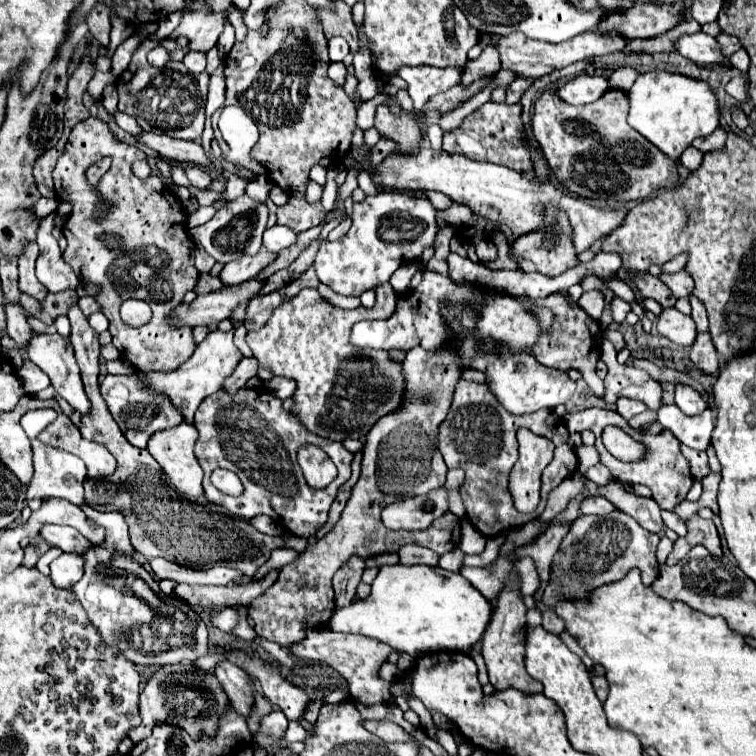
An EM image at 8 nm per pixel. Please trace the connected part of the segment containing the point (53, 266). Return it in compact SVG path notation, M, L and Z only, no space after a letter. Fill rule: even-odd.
M51 212L49 216L41 218L37 228L37 244L41 248L41 256L37 258L37 278L53 294L77 290L79 286L79 278L75 276L73 268L63 262L59 244L51 234L55 226L55 214L57 212Z

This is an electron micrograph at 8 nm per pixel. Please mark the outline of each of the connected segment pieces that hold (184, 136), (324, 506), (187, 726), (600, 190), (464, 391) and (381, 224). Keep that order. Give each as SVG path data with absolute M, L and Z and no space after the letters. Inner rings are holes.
M145 40L133 54L129 68L117 78L119 110L135 116L147 132L155 132L155 128L159 128L157 132L179 132L181 140L195 140L203 132L209 74L193 74L183 62L169 62L165 68L153 68L147 62L147 54L159 44L159 40Z
M243 386L237 394L221 390L215 396L209 396L207 400L203 400L203 406L199 406L195 414L195 428L199 432L199 438L195 442L195 456L205 472L205 498L243 520L255 518L257 514L267 514L277 520L283 530L299 538L315 536L315 532L327 522L327 514L335 500L337 488L351 476L353 454L347 452L341 442L321 438L307 430L297 416L283 408L281 398L261 388L250 389ZM223 420L229 420L231 426L227 426ZM305 442L321 446L339 470L339 476L325 490L313 490L301 474L295 456L297 448ZM215 468L229 468L237 472L245 486L245 492L237 498L219 492L209 482L209 476Z
M181 662L177 666L161 666L153 672L149 682L145 684L141 698L139 698L139 710L141 710L141 724L131 728L129 736L133 742L141 742L141 738L147 738L151 734L153 722L167 722L177 724L183 730L189 730L189 734L197 736L201 732L215 732L217 718L221 716L221 710L225 710L227 696L223 694L223 688L217 678L209 676L207 672L197 672L191 662Z
M611 88L607 90L597 102L583 104L583 106L571 106L561 102L557 94L543 92L539 100L535 102L535 116L531 124L535 122L535 138L553 170L561 186L565 186L571 194L593 198L593 200L643 200L649 194L673 188L679 182L677 174L677 162L671 160L667 154L663 154L655 144L651 144L645 136L637 134L627 124L627 112L629 112L629 98L627 92Z
M459 380L455 386L451 410L439 426L439 444L437 446L445 458L447 468L451 468L451 470L461 468L465 472L465 482L459 486L459 494L465 504L467 518L483 536L497 536L511 528L523 526L525 522L535 520L545 510L545 504L541 504L533 514L521 514L513 504L513 498L511 498L511 492L507 486L511 468L517 462L515 432L519 428L519 422L549 422L549 434L559 436L559 438L555 438L557 440L555 458L549 466L549 488L543 488L543 500L547 500L549 492L553 488L557 488L577 468L577 456L567 446L569 432L567 432L565 420L559 418L555 412L539 410L535 414L513 416L499 402L495 402L493 394L489 392L489 388L485 384ZM491 498L503 500L503 504L489 504Z
M385 190L353 206L351 230L339 242L325 240L313 266L319 280L335 292L361 296L361 292L371 290L377 284L385 284L403 262L419 260L425 248L435 248L437 232L437 208L429 202L429 198Z

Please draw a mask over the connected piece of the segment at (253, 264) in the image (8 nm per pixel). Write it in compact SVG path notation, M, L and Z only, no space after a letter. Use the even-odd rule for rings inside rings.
M265 248L259 250L259 254L255 256L249 256L249 258L239 258L237 262L229 262L223 266L221 274L219 274L219 280L223 286L235 286L235 284L241 284L249 278L255 278L267 264L271 264L275 260L277 254L273 252L267 252Z

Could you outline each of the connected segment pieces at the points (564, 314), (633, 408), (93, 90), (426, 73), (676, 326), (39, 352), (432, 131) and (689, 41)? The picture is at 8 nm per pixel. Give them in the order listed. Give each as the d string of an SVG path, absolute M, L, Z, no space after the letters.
M551 294L545 300L531 300L531 298L521 298L521 302L525 302L525 306L529 304L537 304L537 306L549 306L555 314L555 322L553 322L553 330L549 334L545 334L545 338L541 338L541 342L533 348L533 356L549 366L549 368L559 368L559 370L567 370L567 368L577 368L583 376L583 380L589 384L589 388L593 390L593 394L597 398L601 398L603 394L603 380L595 374L595 364L601 356L601 326L597 320L593 320L589 314L585 314L585 310L581 310L579 306L571 306L565 296L561 294Z
M623 397L617 400L617 412L623 416L623 418L627 418L627 420L631 420L633 416L642 413L647 409L646 405L635 399Z
M98 70L95 71L93 78L89 81L87 86L87 91L89 94L96 100L100 100L102 97L102 93L104 88L114 82L114 77L111 71L102 73Z
M401 66L397 70L409 86L409 96L413 100L413 112L425 110L431 96L445 92L459 84L461 68L433 68L433 66Z
M663 308L659 318L657 318L657 330L661 336L669 338L671 342L679 344L679 346L691 346L695 336L697 336L697 328L691 316L681 314L675 308Z
M33 334L31 340L25 344L25 352L27 352L27 358L33 360L51 378L51 384L55 386L55 392L61 398L65 398L77 412L81 412L81 416L91 414L91 402L81 382L81 372L73 356L73 346L65 338L61 338L59 334Z
M433 124L427 128L427 138L431 140L433 150L441 150L441 136L443 136L443 130L439 124Z
M705 32L679 36L679 40L675 40L675 50L697 64L723 64L725 62L725 56L721 54L717 40L707 36Z

